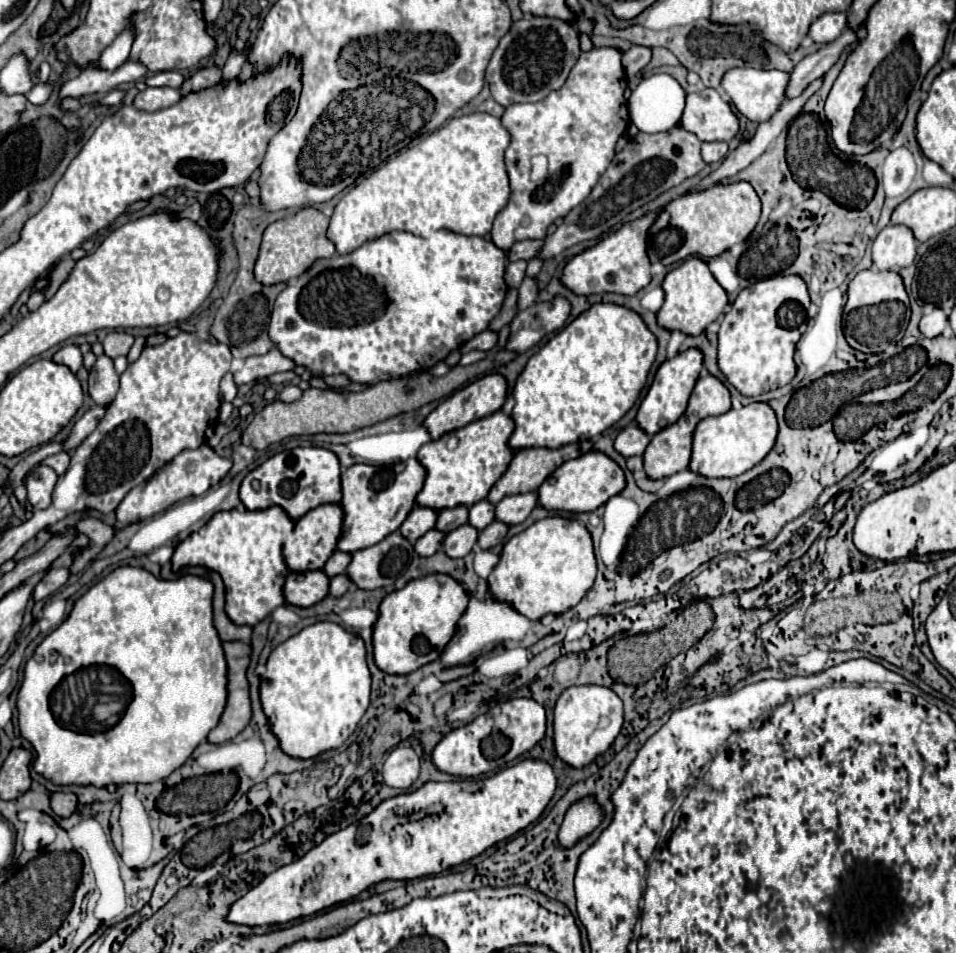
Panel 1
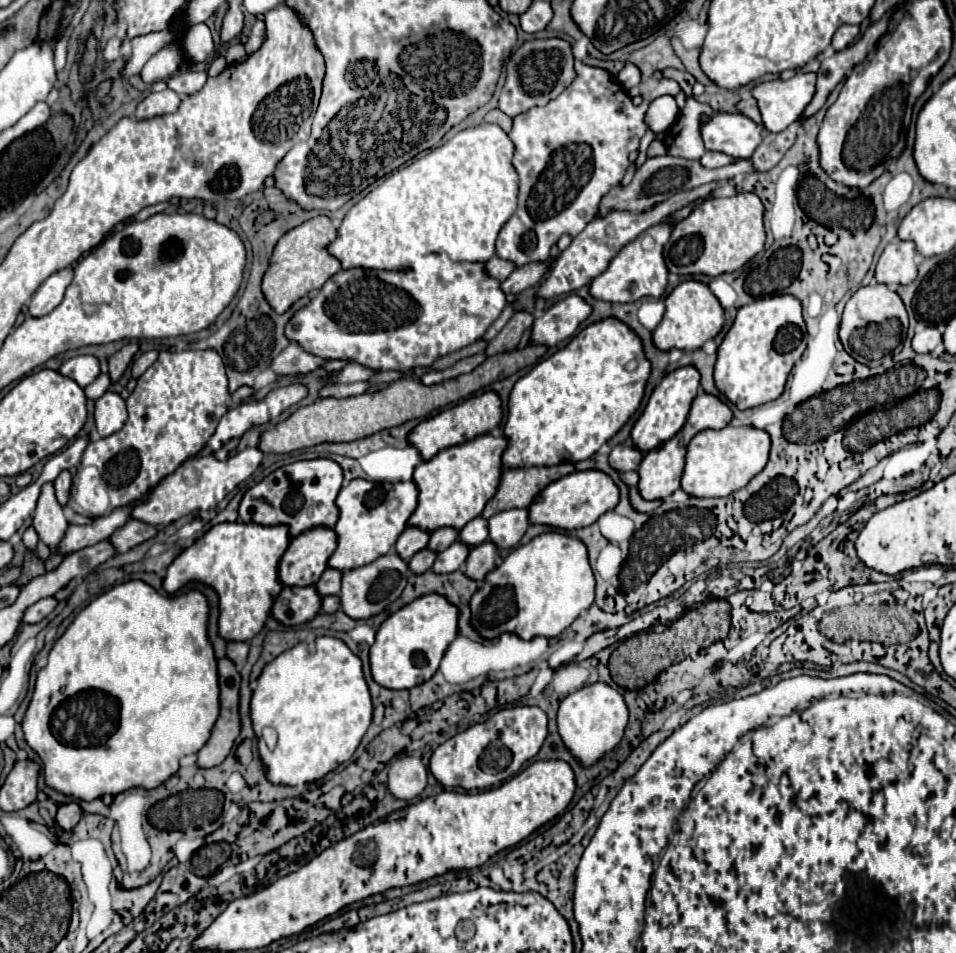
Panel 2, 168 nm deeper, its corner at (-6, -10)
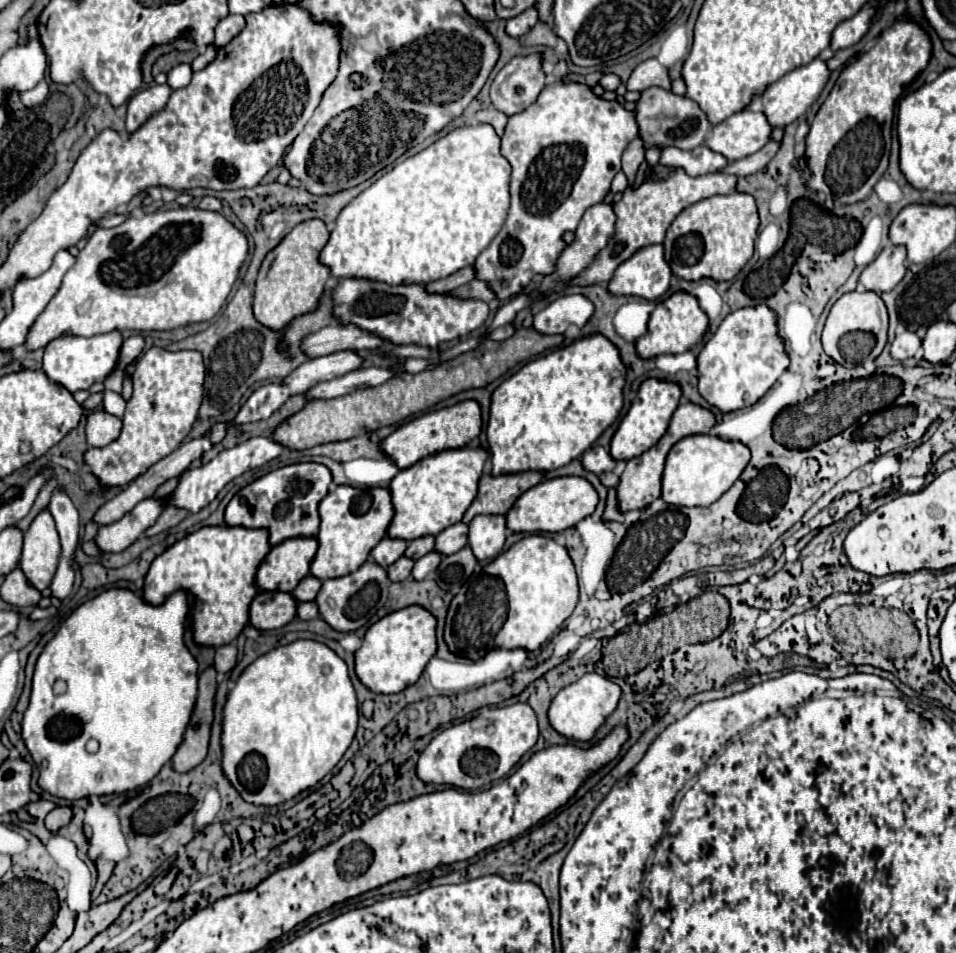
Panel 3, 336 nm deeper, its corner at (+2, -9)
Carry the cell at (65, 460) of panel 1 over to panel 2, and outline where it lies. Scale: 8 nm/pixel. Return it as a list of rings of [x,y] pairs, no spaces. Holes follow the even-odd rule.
[[[64,470],[56,480],[54,480],[54,488],[56,488],[56,498],[60,502],[62,508],[66,508],[68,500],[70,500],[70,488],[72,488],[72,476],[68,470]]]

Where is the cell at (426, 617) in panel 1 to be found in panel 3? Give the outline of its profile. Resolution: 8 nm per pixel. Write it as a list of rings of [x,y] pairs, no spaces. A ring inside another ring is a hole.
[[[410,605],[388,613],[366,631],[362,647],[356,651],[356,675],[374,693],[400,693],[420,679],[434,653],[436,617],[420,605]]]

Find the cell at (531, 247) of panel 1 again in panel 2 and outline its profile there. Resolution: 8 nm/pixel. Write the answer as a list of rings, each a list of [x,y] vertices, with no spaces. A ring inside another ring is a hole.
[[[492,256],[486,264],[484,264],[484,270],[490,278],[496,278],[496,280],[506,280],[510,276],[510,272],[514,270],[514,266],[510,266],[510,262],[498,258],[498,256]]]

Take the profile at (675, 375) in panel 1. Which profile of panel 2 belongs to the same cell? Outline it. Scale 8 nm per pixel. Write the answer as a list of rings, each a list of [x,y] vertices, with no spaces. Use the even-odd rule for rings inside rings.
[[[684,366],[684,368],[678,368],[670,374],[666,374],[662,378],[662,382],[654,388],[646,408],[642,410],[642,414],[638,416],[638,420],[632,428],[634,448],[640,452],[650,452],[650,450],[662,446],[664,442],[668,442],[672,436],[676,436],[686,422],[686,416],[688,416],[688,410],[696,396],[698,386],[700,386],[700,374],[692,366]]]

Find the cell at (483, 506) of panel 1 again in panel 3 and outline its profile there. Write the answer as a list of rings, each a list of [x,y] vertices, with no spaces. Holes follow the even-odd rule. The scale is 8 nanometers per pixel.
[[[454,523],[436,535],[434,551],[442,553],[442,555],[452,555],[452,553],[460,551],[462,547],[466,547],[466,543],[468,543],[468,525]]]

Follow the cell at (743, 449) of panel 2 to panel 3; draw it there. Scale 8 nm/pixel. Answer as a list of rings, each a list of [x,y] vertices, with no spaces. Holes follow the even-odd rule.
[[[690,435],[678,441],[666,459],[662,475],[662,497],[680,507],[704,507],[720,499],[750,463],[750,449],[740,441],[724,441],[712,435]]]

